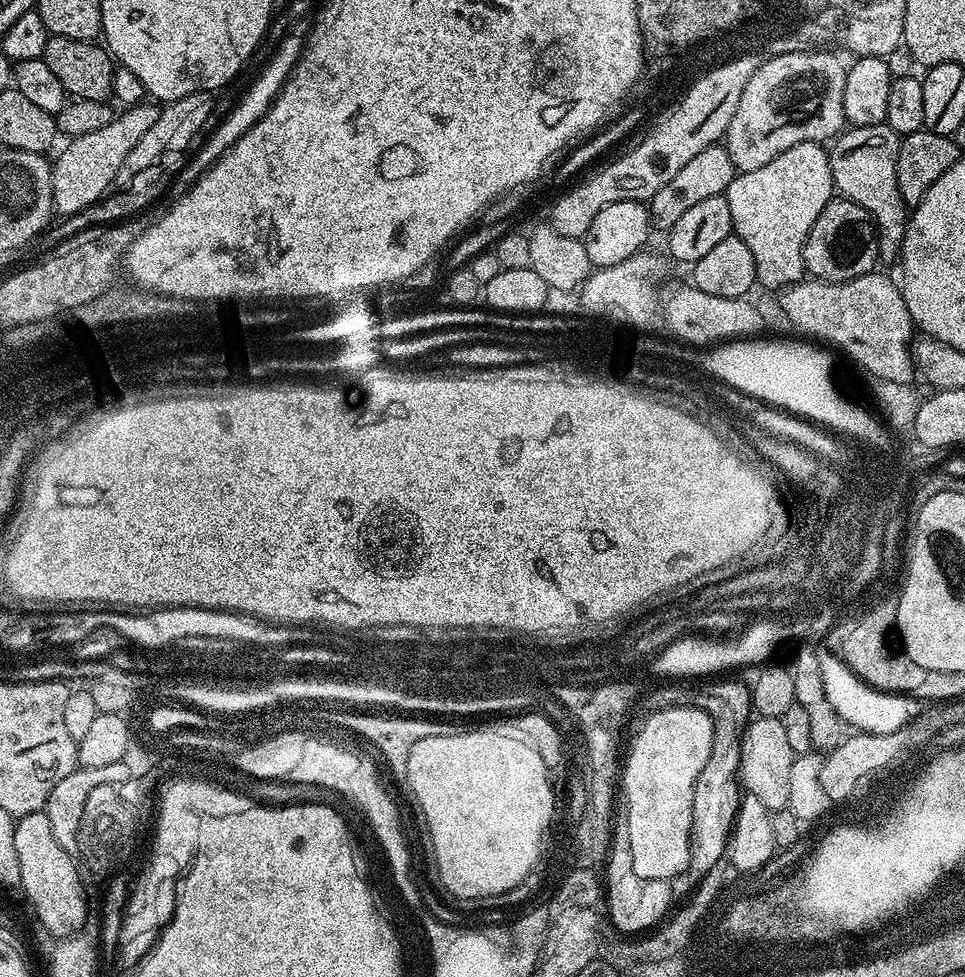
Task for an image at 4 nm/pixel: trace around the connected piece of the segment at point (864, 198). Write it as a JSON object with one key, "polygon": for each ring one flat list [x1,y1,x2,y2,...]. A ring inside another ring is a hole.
{"polygon":[[887,122,861,128,849,127,835,137,828,161,832,167,832,183,841,197,866,210,876,225,880,241,879,263,897,263,904,247,904,235,908,229,909,209,898,190,898,150,901,137]]}

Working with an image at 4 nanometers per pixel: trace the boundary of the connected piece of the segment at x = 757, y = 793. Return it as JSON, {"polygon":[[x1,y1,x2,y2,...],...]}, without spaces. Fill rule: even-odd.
{"polygon":[[757,715,752,725,743,729,740,745,740,783,743,791,749,796,758,798,762,806,775,813,789,807,791,798,791,767,797,755,792,752,789,739,786,738,786,726,783,719]]}

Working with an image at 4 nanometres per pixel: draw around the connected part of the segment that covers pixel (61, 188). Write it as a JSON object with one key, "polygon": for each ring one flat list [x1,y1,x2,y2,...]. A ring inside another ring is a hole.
{"polygon":[[141,102,125,107,121,114,113,115,110,126,102,126,102,130,94,130,91,134,82,134,81,136,71,137,68,144,60,152,60,157,54,160,52,164,52,206,61,217,68,217,75,212,90,206,116,184,116,175,119,167,122,166,123,159,134,146,141,141,146,130,154,126,157,122,161,109,152,102]]}

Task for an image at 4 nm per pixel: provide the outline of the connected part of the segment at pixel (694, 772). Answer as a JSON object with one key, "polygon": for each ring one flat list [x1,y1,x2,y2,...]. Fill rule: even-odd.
{"polygon":[[667,708,653,712,640,728,632,749,628,752,628,765,623,765,624,800,628,814,628,837,630,838,630,858,634,862,634,874,647,880,675,881,675,876,683,877,690,862,690,842,692,841,692,803,694,802,694,782,706,766,712,749,712,723,702,710,697,708]]}

